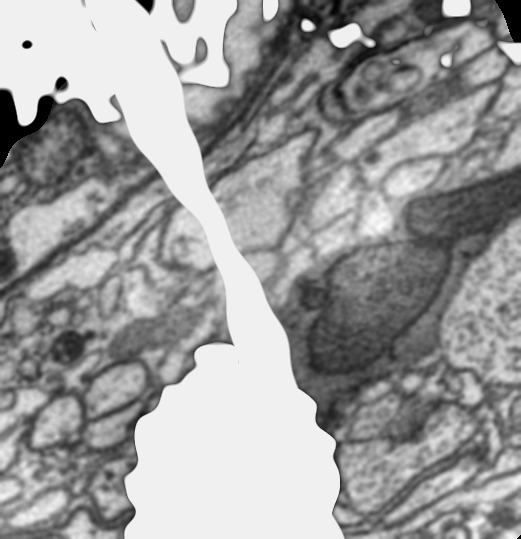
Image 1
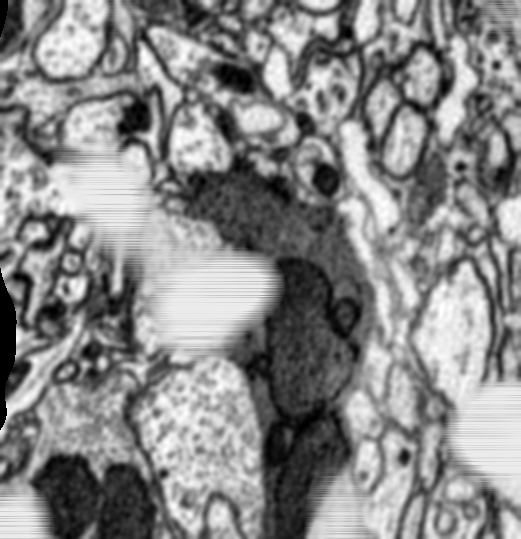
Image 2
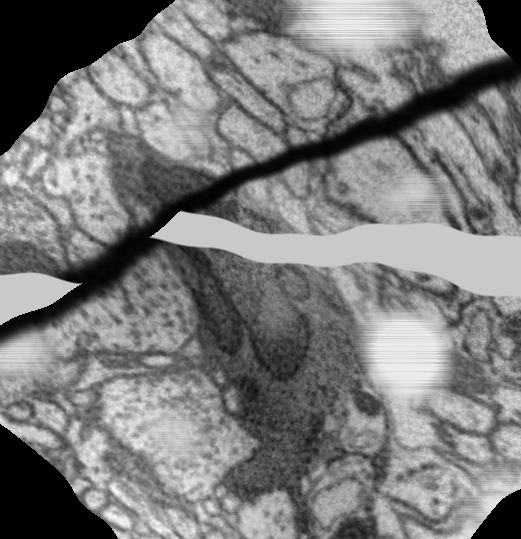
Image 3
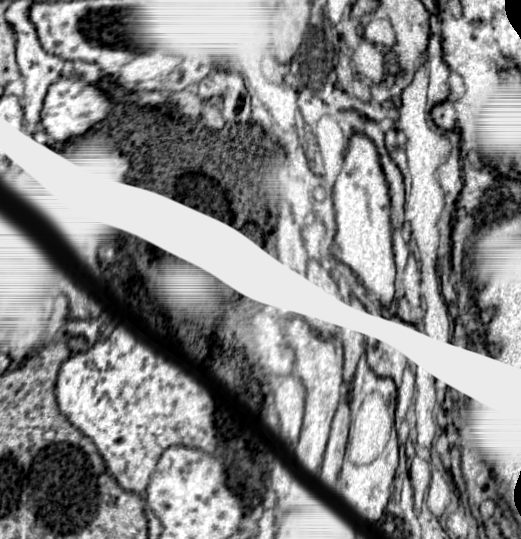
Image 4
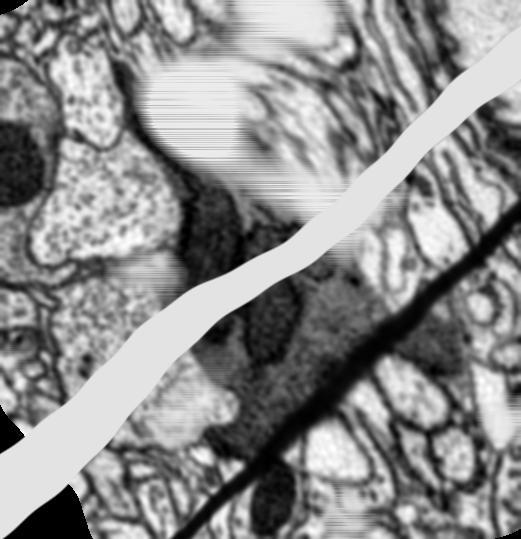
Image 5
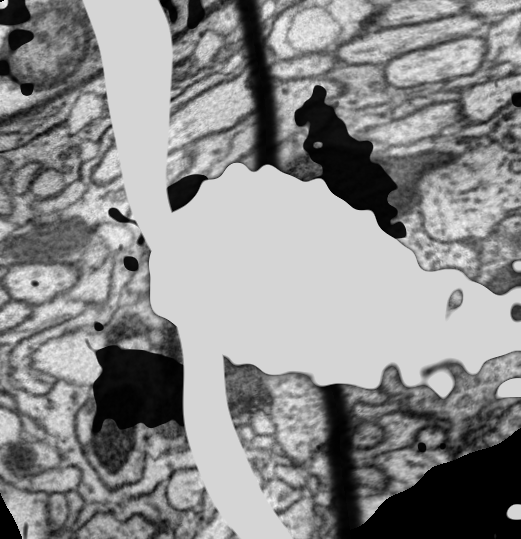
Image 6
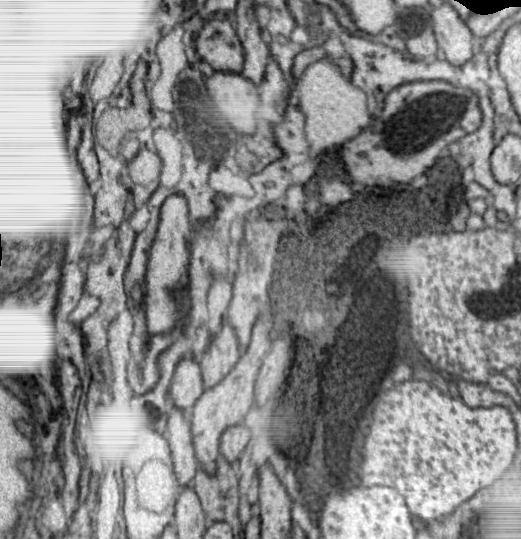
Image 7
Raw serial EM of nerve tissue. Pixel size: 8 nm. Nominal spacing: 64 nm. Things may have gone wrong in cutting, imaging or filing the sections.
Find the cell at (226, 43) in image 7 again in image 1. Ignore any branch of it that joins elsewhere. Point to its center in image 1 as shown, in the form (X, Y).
(65, 414)

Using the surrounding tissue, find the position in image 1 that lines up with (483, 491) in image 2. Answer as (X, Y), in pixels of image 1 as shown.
(343, 79)

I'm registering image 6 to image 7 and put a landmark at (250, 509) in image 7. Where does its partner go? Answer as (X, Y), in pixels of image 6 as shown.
(383, 110)

